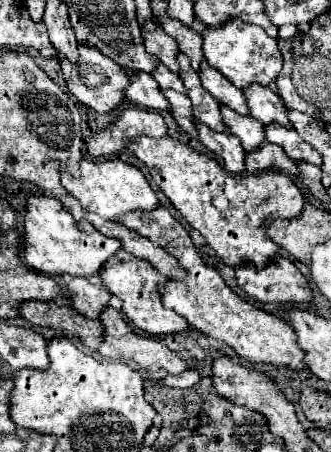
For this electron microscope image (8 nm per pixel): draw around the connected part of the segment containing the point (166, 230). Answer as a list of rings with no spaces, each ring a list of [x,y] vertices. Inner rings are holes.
[[[159,207],[157,211],[151,211],[149,215],[137,215],[137,211],[133,211],[133,215],[123,215],[123,217],[117,217],[115,221],[139,233],[141,237],[149,237],[153,245],[165,249],[169,255],[179,259],[179,267],[187,271],[185,279],[169,279],[167,283],[159,285],[157,293],[165,307],[185,317],[185,321],[191,327],[199,329],[201,333],[233,347],[235,353],[245,361],[285,365],[297,371],[307,369],[303,363],[303,351],[297,347],[297,335],[293,327],[289,327],[289,323],[285,323],[283,319],[269,315],[257,309],[255,305],[251,305],[249,301],[241,299],[239,295],[235,295],[225,285],[217,269],[209,265],[205,257],[199,253],[199,249],[193,245],[189,231],[165,207]]]

